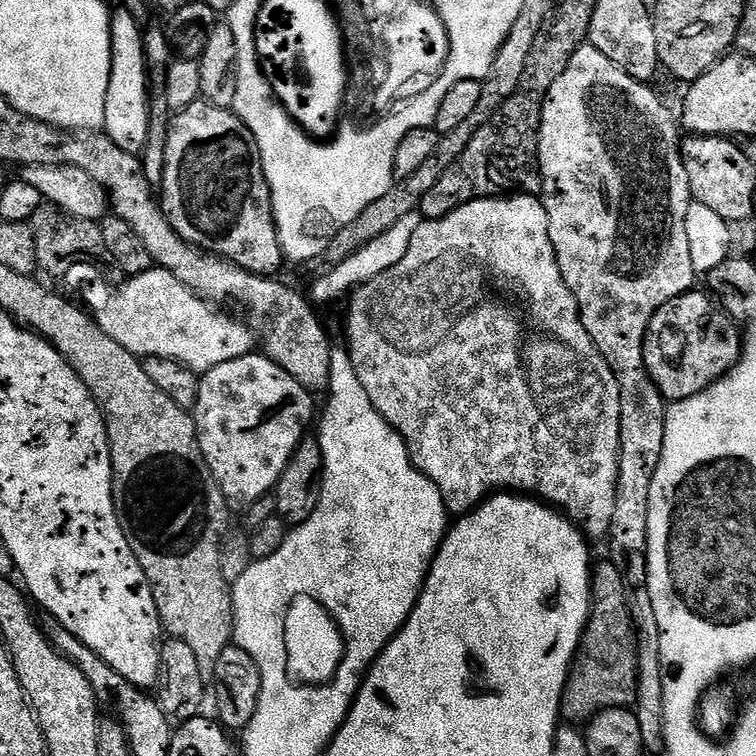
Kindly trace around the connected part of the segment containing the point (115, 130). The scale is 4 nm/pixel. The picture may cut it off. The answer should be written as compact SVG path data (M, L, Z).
M120 6L111 13L112 29L110 30L110 86L106 90L106 122L103 135L114 142L114 146L127 152L143 153L146 138L150 130L150 110L148 101L148 66L144 49L144 32L135 15L129 9Z

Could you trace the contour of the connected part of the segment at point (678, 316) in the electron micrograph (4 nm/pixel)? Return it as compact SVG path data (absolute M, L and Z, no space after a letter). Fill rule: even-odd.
M686 292L683 296L666 302L666 306L662 306L654 314L644 336L644 365L657 390L668 402L685 400L706 391L711 384L717 384L740 361L742 332L736 329L739 328L737 321L727 316L711 295L701 292Z

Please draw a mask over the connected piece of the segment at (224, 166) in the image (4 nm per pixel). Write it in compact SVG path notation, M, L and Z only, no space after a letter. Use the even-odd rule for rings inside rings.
M196 98L189 108L171 117L166 138L166 166L162 185L162 207L170 226L185 242L234 262L247 272L269 278L286 264L278 238L272 209L272 195L262 166L258 142L235 111L219 108L203 98Z

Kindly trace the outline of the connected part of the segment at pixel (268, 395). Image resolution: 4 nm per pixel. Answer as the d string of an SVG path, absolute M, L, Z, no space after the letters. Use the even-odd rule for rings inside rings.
M249 354L222 362L222 366L214 366L200 376L198 402L194 409L198 442L206 458L206 466L214 474L222 494L233 509L256 504L267 492L269 495L275 489L296 447L309 435L308 427L311 424L313 427L312 400L313 393L298 386L282 366L263 354Z

